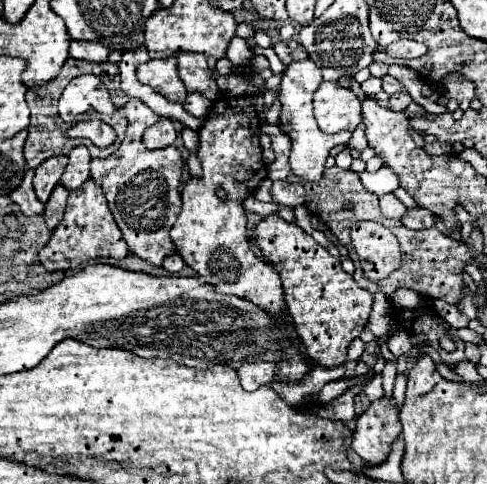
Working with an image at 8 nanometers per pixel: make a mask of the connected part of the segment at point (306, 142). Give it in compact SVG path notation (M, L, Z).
M306 59L306 61L290 63L286 73L282 75L282 85L280 85L282 113L280 113L280 123L278 125L292 141L290 167L304 181L320 181L320 177L324 173L324 163L326 163L332 147L344 145L352 137L350 131L340 131L336 135L328 135L328 133L322 133L318 129L314 113L312 113L312 95L316 93L320 83L322 83L320 67L316 67L316 63L312 59Z

